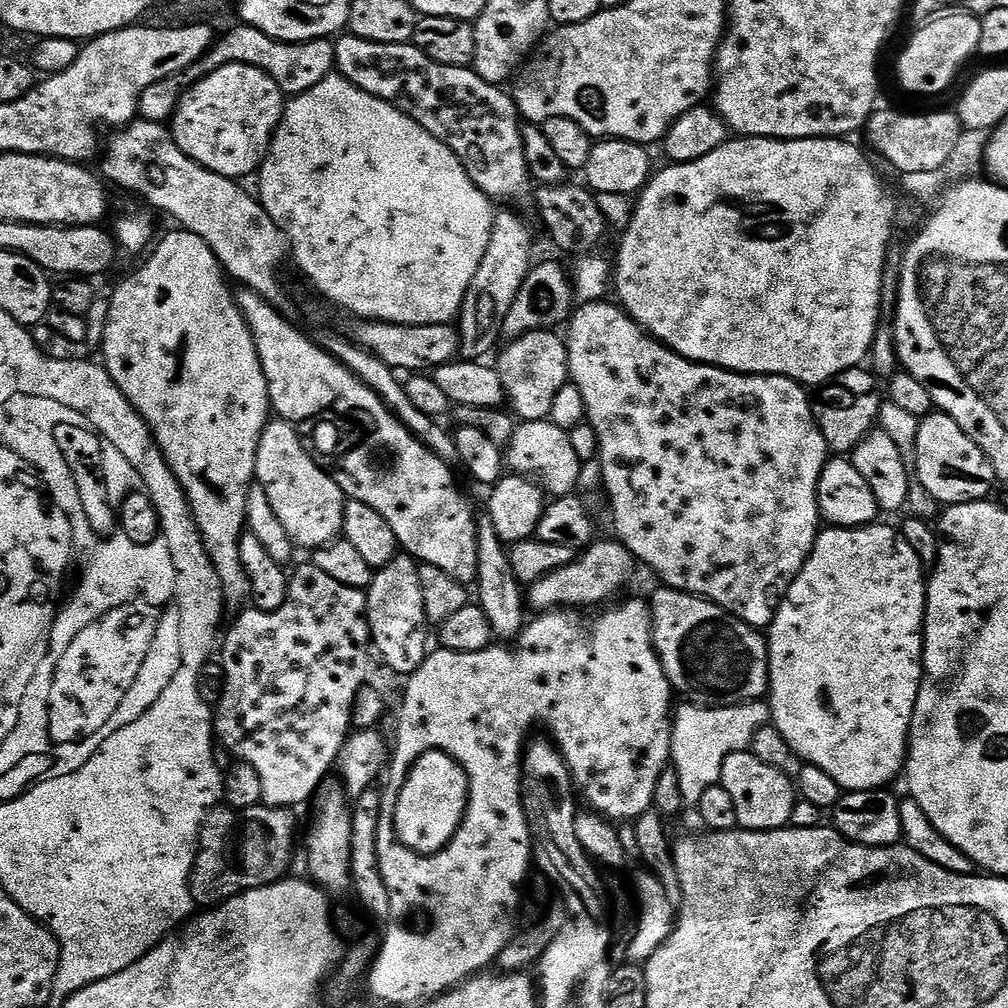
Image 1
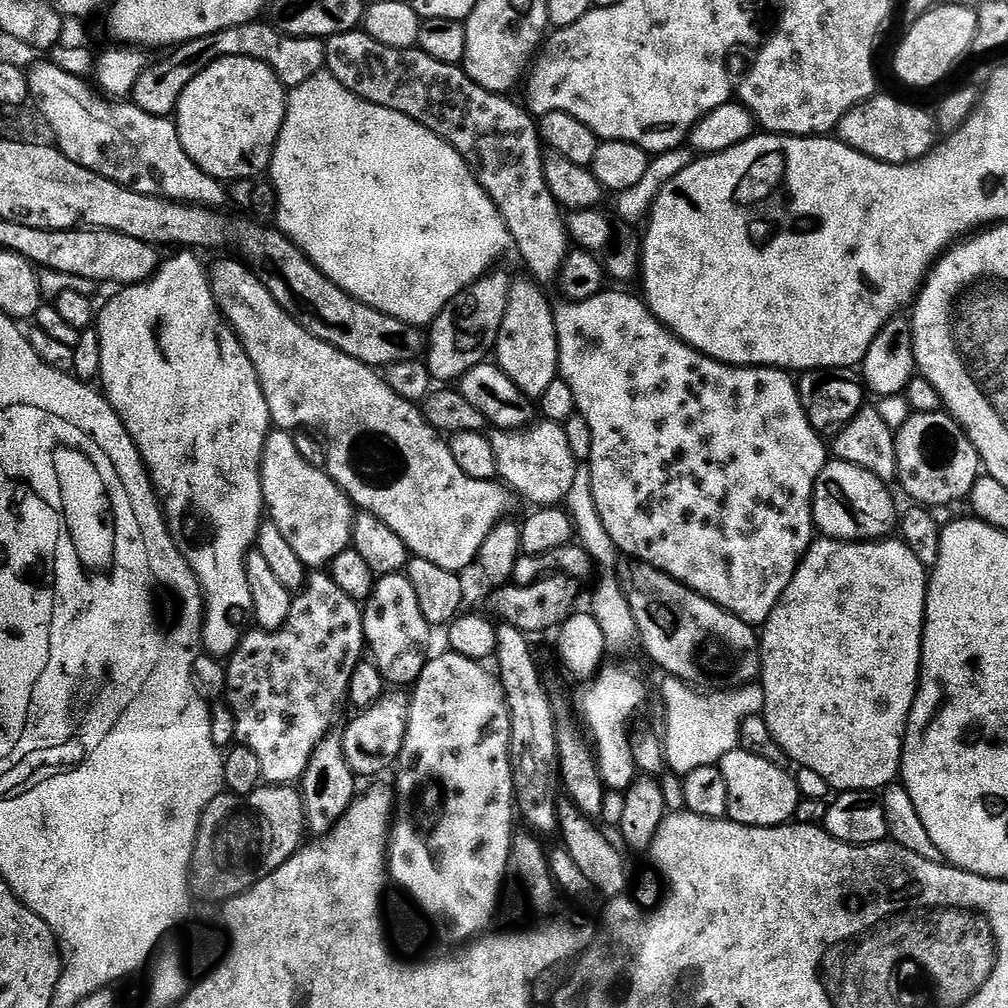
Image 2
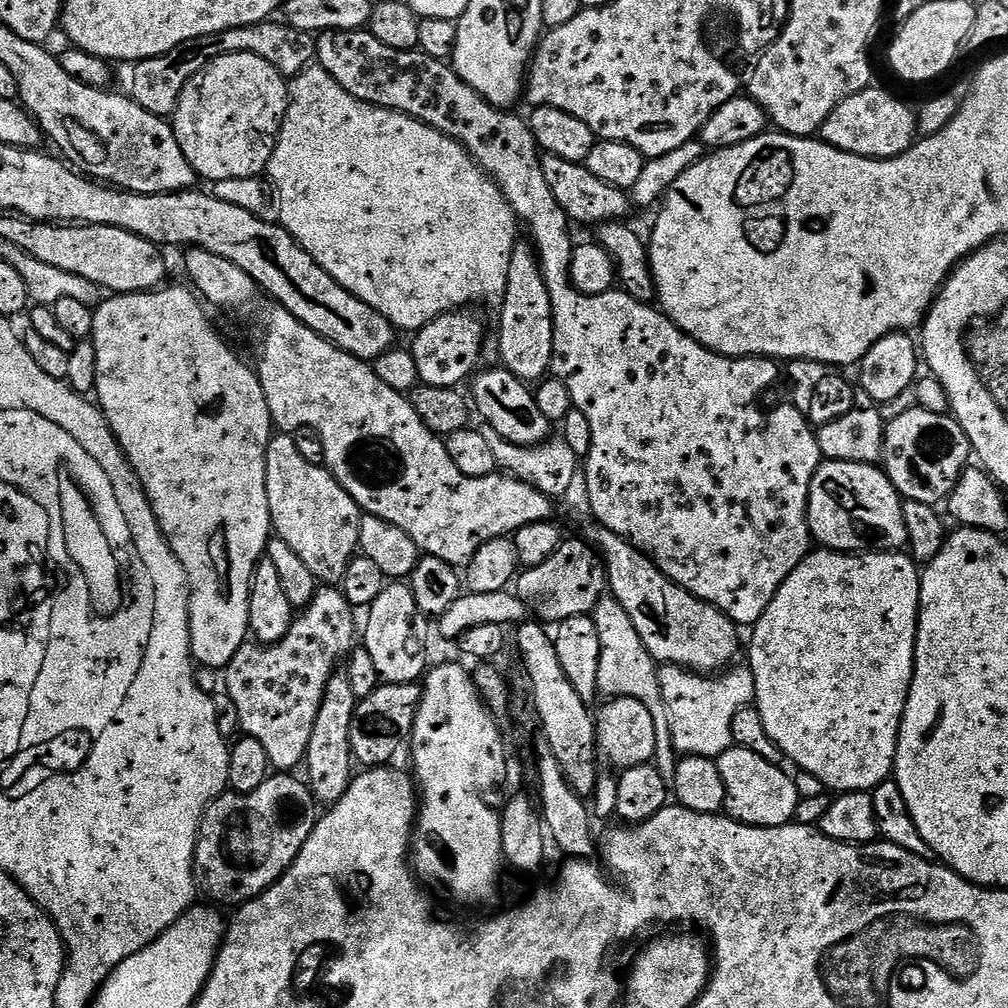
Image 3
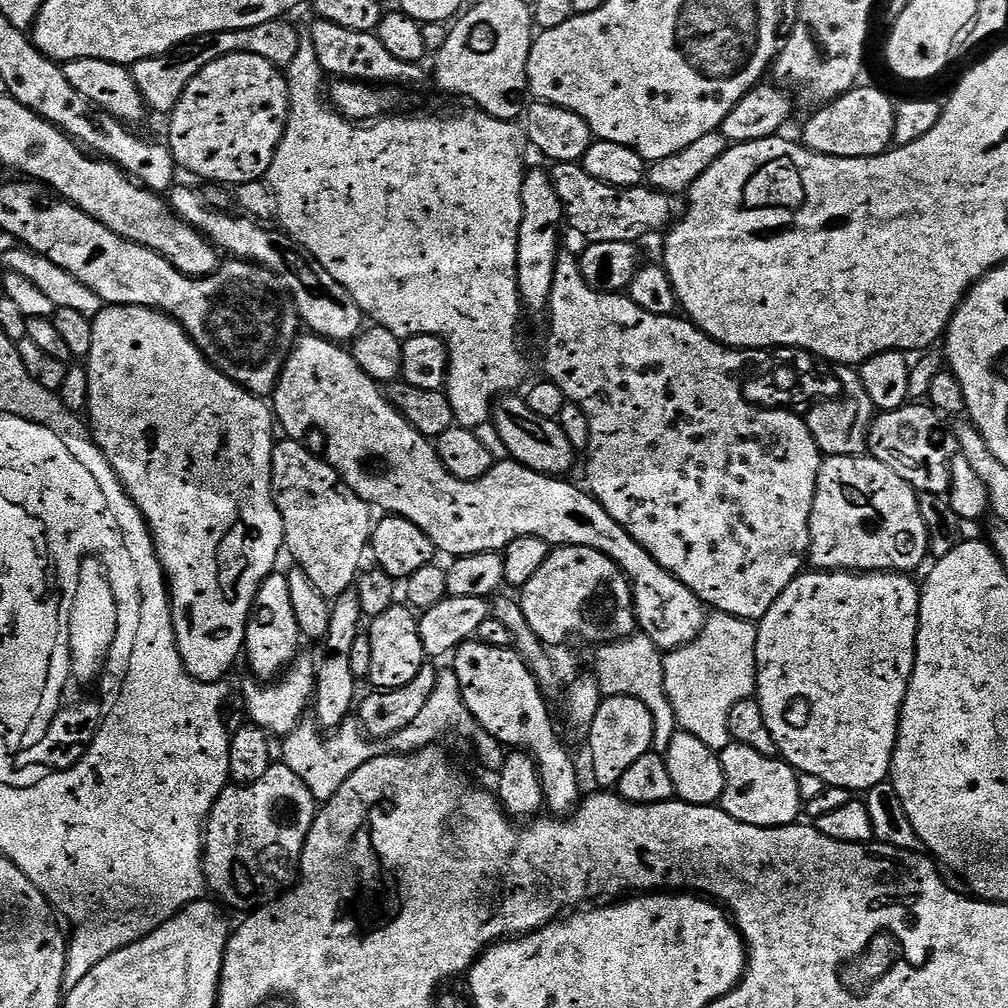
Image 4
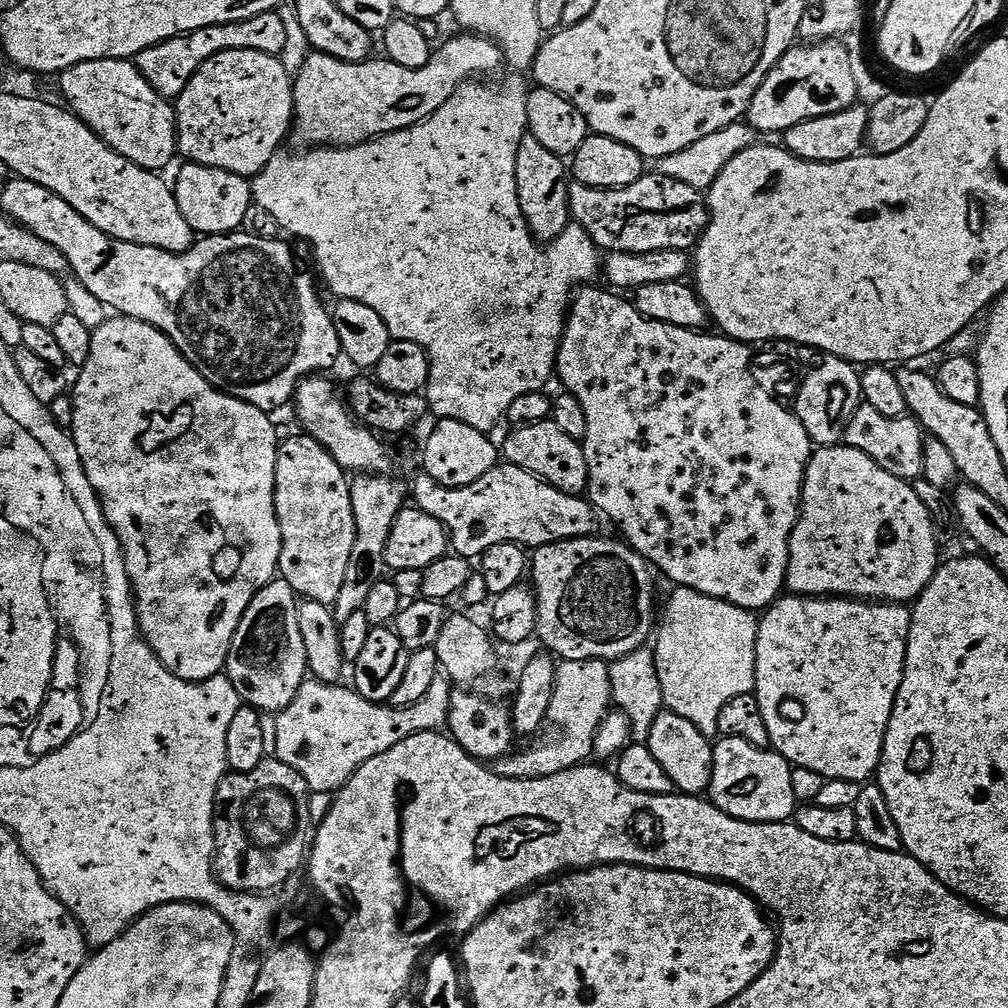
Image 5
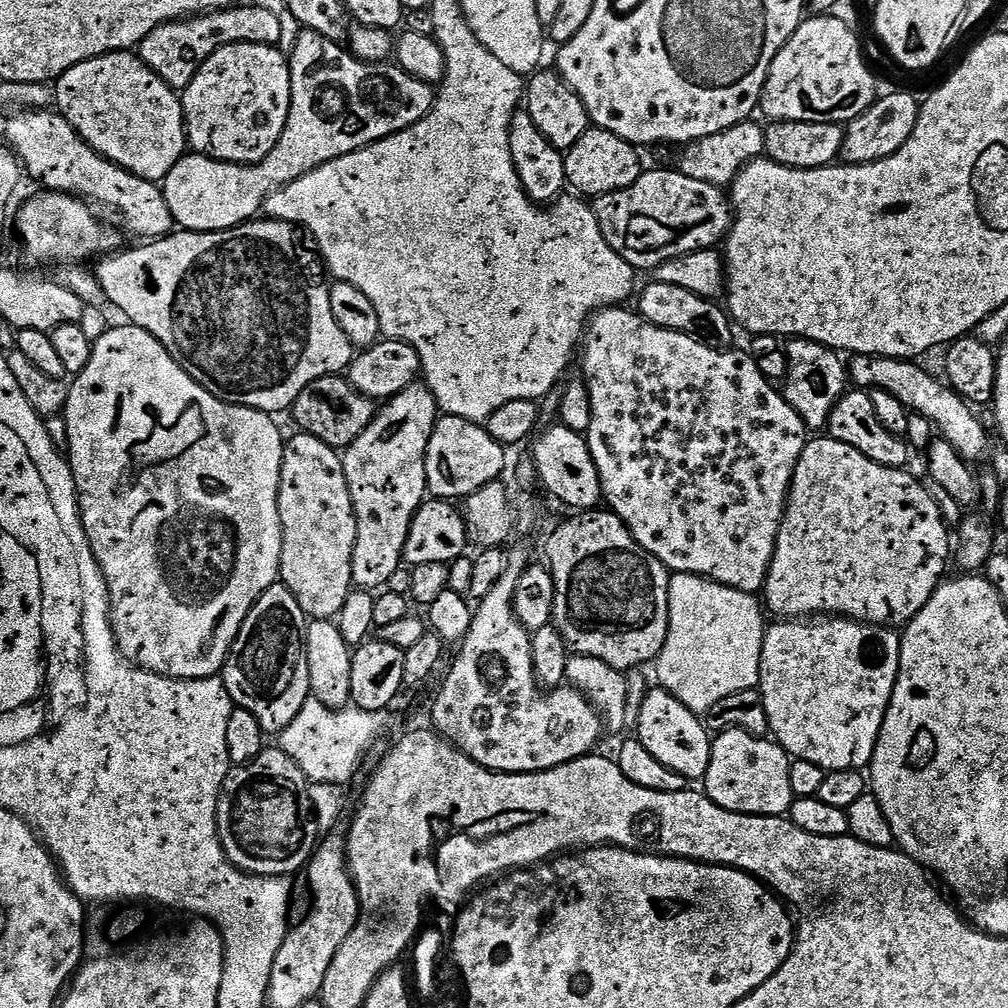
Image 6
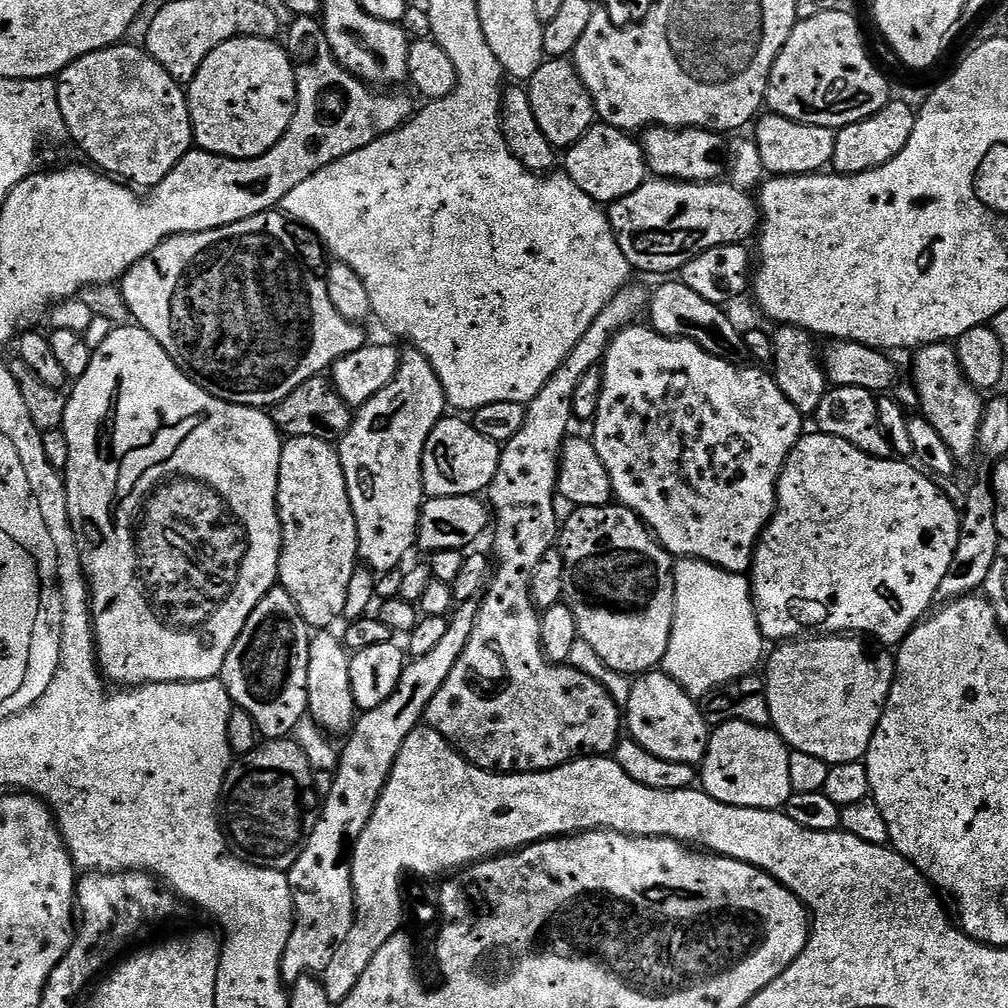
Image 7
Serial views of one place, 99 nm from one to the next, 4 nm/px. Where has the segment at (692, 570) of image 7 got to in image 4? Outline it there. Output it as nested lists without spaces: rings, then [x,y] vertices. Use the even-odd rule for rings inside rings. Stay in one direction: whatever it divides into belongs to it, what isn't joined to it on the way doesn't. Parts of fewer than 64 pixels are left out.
[[[713,611],[711,615],[703,621],[698,634],[663,659],[665,690],[677,725],[719,754],[733,743],[728,729],[730,706],[753,699],[756,690],[757,625],[725,612]]]

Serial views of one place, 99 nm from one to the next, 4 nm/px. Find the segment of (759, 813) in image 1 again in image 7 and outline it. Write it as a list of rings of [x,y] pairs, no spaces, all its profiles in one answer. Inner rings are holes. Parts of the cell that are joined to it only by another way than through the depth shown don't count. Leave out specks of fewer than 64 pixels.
[[[746,722],[713,727],[698,772],[699,783],[703,791],[723,804],[739,808],[783,809],[793,794],[789,751],[788,745],[780,739],[780,733],[771,727],[759,728]]]

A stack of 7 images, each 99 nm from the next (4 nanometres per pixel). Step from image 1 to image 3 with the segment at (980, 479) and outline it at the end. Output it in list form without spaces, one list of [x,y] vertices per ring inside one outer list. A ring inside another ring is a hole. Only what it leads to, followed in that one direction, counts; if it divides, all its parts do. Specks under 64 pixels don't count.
[[[917,406],[887,421],[882,467],[905,501],[943,505],[973,456],[972,443],[951,414],[934,414]]]

